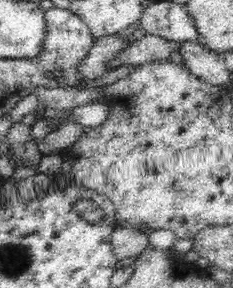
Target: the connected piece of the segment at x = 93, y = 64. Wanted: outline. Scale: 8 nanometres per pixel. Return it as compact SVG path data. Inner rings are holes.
M117 34L96 37L92 41L90 53L80 61L80 65L76 69L80 72L80 77L78 77L74 87L83 88L80 83L86 83L89 79L96 79L96 77L102 76L106 70L110 71L111 61L130 43L132 40L122 38Z

